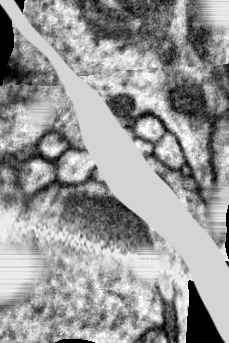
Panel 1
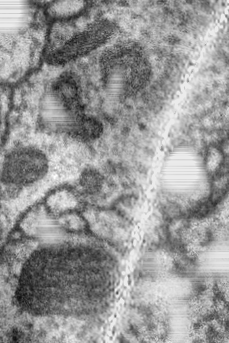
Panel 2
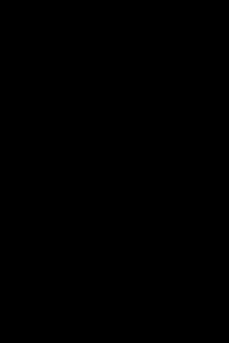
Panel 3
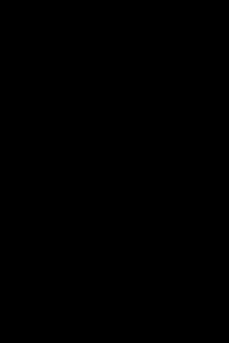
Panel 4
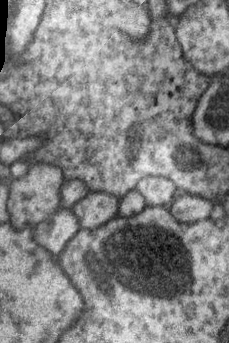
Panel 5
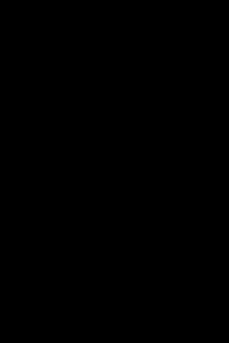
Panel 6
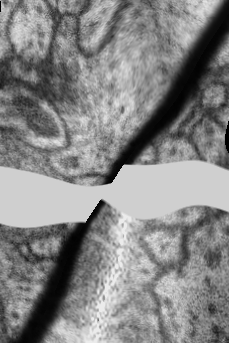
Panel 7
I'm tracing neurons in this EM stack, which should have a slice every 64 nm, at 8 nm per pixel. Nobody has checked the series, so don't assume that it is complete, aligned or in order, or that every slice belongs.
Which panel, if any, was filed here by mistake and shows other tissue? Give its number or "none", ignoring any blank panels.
none

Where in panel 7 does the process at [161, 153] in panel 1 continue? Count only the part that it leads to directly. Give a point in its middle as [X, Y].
[42, 247]

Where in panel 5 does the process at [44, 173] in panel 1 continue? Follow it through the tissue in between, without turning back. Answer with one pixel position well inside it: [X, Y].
[51, 237]

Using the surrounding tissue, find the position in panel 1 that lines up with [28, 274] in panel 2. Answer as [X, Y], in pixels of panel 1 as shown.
[141, 230]

